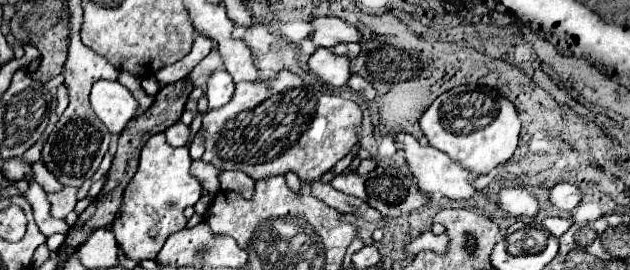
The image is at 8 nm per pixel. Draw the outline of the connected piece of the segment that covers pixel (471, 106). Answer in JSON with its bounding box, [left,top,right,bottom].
[421,86,521,176]

